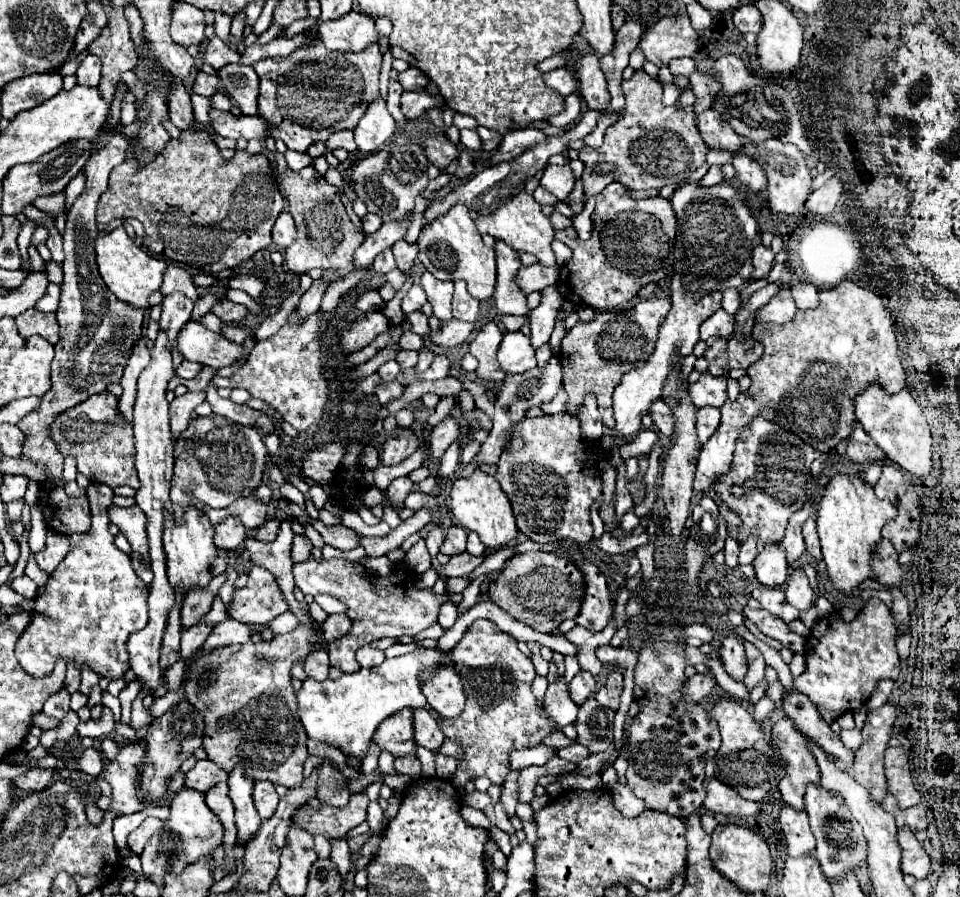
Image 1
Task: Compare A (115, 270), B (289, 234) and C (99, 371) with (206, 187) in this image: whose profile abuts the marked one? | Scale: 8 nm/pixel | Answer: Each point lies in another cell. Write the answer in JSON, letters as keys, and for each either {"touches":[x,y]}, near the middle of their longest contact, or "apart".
{"A":{"touches":[155,255]},"B":{"touches":[273,226]},"C":{"touches":[105,190]}}

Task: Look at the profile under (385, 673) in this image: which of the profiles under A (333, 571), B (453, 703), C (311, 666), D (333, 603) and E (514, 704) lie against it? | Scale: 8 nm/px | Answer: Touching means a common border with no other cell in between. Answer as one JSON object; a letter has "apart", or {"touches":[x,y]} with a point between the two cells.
{"A":{"touches":[351,672]},"B":{"touches":[432,675]},"C":{"touches":[316,679]},"D":"apart","E":{"touches":[454,660]}}

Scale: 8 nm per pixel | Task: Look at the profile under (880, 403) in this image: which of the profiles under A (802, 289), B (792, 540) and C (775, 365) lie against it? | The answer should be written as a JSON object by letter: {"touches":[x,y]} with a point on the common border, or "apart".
{"A":"apart","B":"apart","C":{"touches":[854,401]}}

